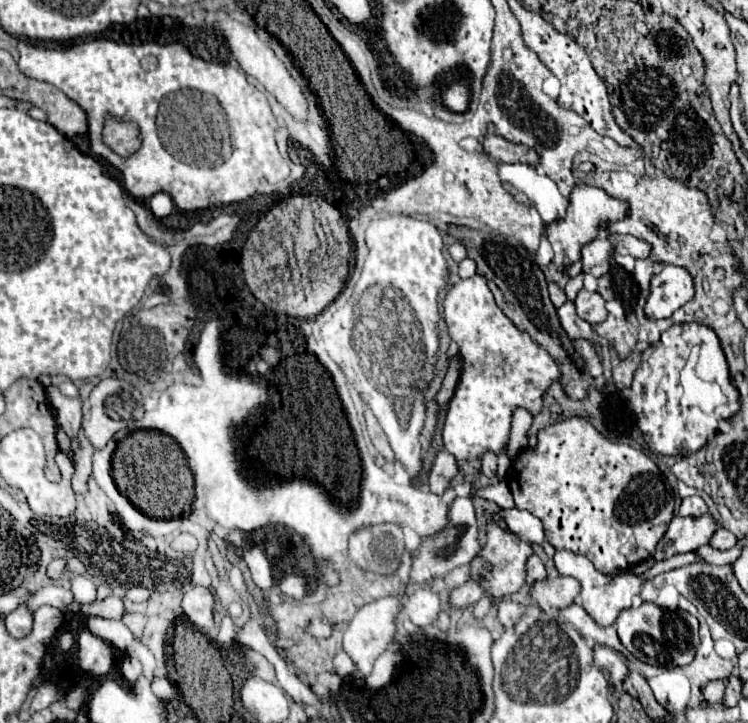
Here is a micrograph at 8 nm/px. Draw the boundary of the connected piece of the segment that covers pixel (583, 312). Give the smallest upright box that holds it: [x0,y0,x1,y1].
[574,289,608,325]

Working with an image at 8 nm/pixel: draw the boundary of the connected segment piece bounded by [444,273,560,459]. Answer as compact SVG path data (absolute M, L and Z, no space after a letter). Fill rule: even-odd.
M478 273L452 285L444 299L444 317L448 323L448 333L458 343L460 357L464 361L458 387L454 391L454 397L450 399L448 415L444 421L444 447L458 459L480 459L484 451L498 453L506 445L510 435L512 411L516 407L526 407L532 415L542 409L544 391L550 387L552 381L560 377L558 363L540 345L534 345L534 341L530 341L526 333L516 329L514 323L498 309L486 277Z

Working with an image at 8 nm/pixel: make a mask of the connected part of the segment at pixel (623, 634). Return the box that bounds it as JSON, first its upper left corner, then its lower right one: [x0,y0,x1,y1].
[616,603,698,667]

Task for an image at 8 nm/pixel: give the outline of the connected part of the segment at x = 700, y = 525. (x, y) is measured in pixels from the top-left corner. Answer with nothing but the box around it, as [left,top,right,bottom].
[654,513,720,561]

